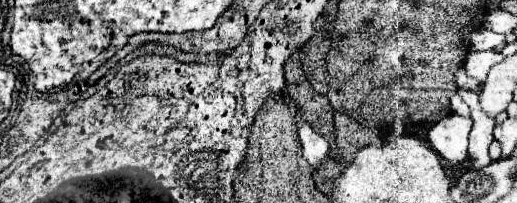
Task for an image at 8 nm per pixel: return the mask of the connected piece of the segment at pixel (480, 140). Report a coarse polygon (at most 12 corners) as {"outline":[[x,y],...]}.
{"outline":[[457,92],[469,105],[469,169],[483,169],[493,159],[495,119],[483,113],[476,93]]}

